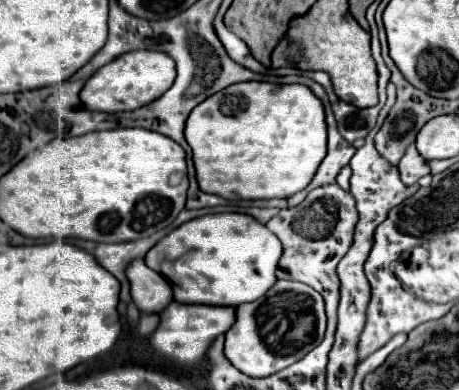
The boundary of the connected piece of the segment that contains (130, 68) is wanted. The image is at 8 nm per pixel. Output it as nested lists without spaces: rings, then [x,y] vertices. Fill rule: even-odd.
[[[134,50],[118,56],[116,60],[102,66],[94,76],[90,76],[80,92],[80,100],[88,110],[94,112],[136,110],[160,98],[172,86],[174,78],[176,78],[176,68],[174,60],[168,54],[156,50]]]

